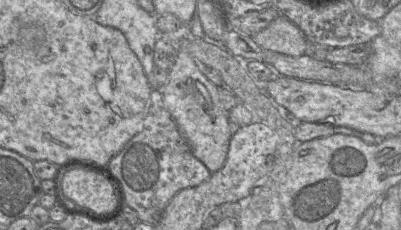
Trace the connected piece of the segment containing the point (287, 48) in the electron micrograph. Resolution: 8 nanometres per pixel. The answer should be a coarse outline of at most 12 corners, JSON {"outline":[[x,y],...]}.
{"outline":[[279,16],[253,41],[265,51],[300,57],[301,30]]}

